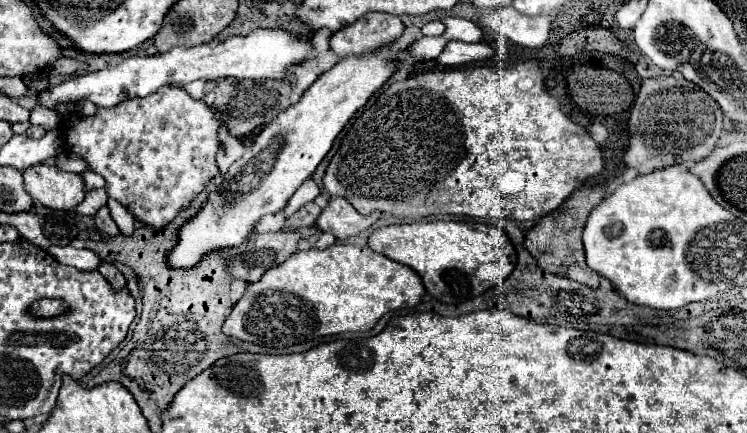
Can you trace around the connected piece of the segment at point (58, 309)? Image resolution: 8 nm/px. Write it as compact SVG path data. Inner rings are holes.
M48 298L38 300L30 308L30 314L34 318L52 318L52 316L60 316L64 312L68 312L68 306L62 300L48 300Z

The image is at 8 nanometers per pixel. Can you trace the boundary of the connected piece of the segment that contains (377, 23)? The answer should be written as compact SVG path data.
M370 12L348 28L330 36L330 50L338 56L364 56L396 42L404 32L404 24L396 16Z

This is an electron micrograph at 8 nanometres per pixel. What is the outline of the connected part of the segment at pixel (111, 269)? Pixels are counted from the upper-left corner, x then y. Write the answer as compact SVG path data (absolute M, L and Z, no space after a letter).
M104 262L104 266L100 268L100 272L102 272L102 276L108 280L108 284L112 286L112 290L120 290L120 288L126 286L126 278L122 276L122 272L120 272L114 264Z

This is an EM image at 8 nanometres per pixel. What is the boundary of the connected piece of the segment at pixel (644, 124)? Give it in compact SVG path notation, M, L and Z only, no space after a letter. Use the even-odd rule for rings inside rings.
M682 76L648 78L642 82L628 118L628 146L624 164L636 168L638 174L648 174L680 162L700 162L712 152L722 130L722 110L696 84Z

